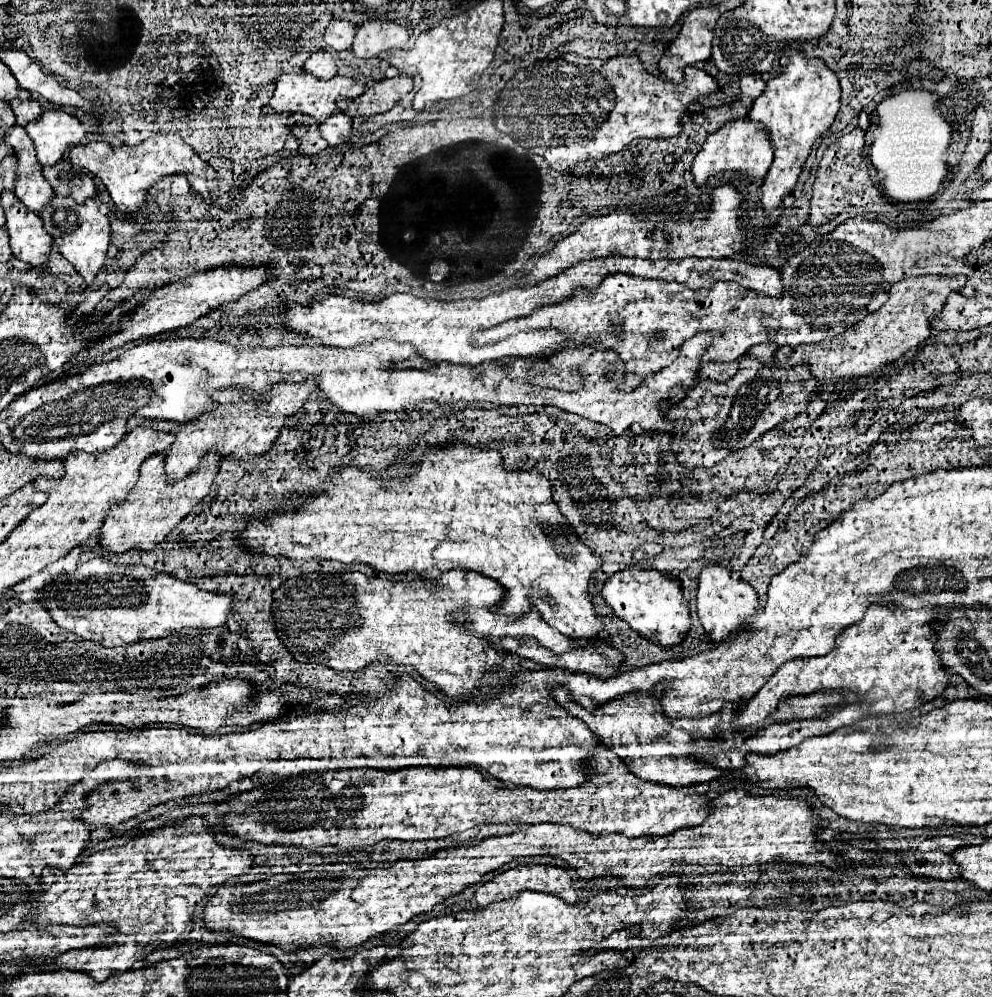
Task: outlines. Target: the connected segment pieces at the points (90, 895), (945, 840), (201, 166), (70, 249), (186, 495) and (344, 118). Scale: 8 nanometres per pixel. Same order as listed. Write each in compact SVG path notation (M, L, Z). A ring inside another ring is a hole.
M189 816L179 824L165 824L161 828L141 832L133 836L123 846L113 846L103 852L95 852L87 856L81 864L59 874L59 880L53 882L39 906L35 908L35 922L37 926L45 924L71 924L71 926L87 926L97 924L101 920L115 922L119 932L109 936L104 942L111 942L111 946L103 948L85 948L85 950L71 950L55 960L55 966L69 968L69 970L87 970L95 976L95 980L107 980L113 972L123 972L135 968L139 962L147 958L153 950L151 942L183 942L193 930L193 908L203 902L205 896L211 896L217 886L223 882L237 878L253 868L253 854L249 850L239 848L225 848L215 840L213 826L207 824L203 816Z
M935 836L935 838L925 838L921 844L919 844L919 852L931 852L931 850L941 850L941 852L951 852L951 850L957 850L959 846L963 846L965 842L961 838L955 838L955 836Z
M177 132L155 134L133 148L129 148L129 146L115 148L105 142L89 142L85 146L71 148L69 158L77 168L85 168L91 174L95 174L97 178L101 178L101 182L107 186L117 210L127 216L133 216L133 218L141 216L141 210L147 204L149 188L155 182L159 182L163 176L193 174L193 176L201 176L205 180L217 178L217 172L207 162L203 162Z
M55 196L51 200L51 206L39 214L43 220L43 226L47 234L53 236L53 242L57 244L57 250L63 254L65 260L73 264L73 268L83 276L83 280L93 286L97 272L105 266L109 242L111 242L111 228L109 218L101 214L95 200L87 200L85 204L75 204L73 198L59 198Z
M163 452L149 456L141 464L141 476L133 486L131 494L127 496L127 500L121 506L111 506L109 514L105 516L99 536L101 548L111 554L123 554L131 548L139 550L155 548L191 512L191 508L197 506L209 494L209 486L213 484L217 470L219 470L219 458L211 454L211 458L207 458L207 462L199 466L199 470L195 470L195 474L189 474L183 482L171 486L167 484L167 476L163 470Z
M337 112L319 126L319 132L329 146L339 146L345 142L345 138L351 132L351 118L343 112Z

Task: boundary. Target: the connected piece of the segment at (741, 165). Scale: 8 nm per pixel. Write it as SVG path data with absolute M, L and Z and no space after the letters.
M745 118L727 122L715 134L709 134L703 148L695 156L691 174L697 186L703 186L711 176L717 176L719 172L743 172L755 180L763 180L771 162L773 162L773 144L767 138L767 130Z

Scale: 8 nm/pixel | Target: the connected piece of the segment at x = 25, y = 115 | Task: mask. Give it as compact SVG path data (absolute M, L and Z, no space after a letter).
M29 98L29 100L11 100L9 104L11 104L11 108L13 108L15 116L17 116L19 126L27 126L27 122L31 122L31 120L35 120L35 118L39 118L43 114L41 104L37 100L33 100L33 98Z

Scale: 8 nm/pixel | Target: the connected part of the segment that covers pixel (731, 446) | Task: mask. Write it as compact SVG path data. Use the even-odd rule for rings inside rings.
M745 356L733 378L729 378L727 382L701 380L687 392L687 396L679 404L673 404L669 408L667 418L671 418L675 422L675 428L671 432L673 434L671 450L677 454L679 462L683 462L685 466L709 468L715 462L723 460L729 452L749 446L763 432L797 416L799 412L805 412L813 390L815 390L815 382L811 382L811 378L807 378L807 370L803 370L803 366L797 366L793 370L783 370L783 368L777 368L771 364L761 364L751 356Z

